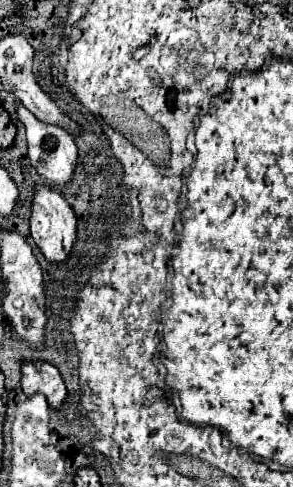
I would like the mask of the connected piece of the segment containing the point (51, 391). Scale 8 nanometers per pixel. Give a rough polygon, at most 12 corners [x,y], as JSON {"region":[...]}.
{"region":[[22,361],[22,391],[42,393],[52,409],[68,397],[46,361]]}

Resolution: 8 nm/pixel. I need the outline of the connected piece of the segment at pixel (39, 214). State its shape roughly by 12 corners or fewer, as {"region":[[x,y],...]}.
{"region":[[38,187],[30,235],[46,261],[64,263],[78,221],[58,191]]}

